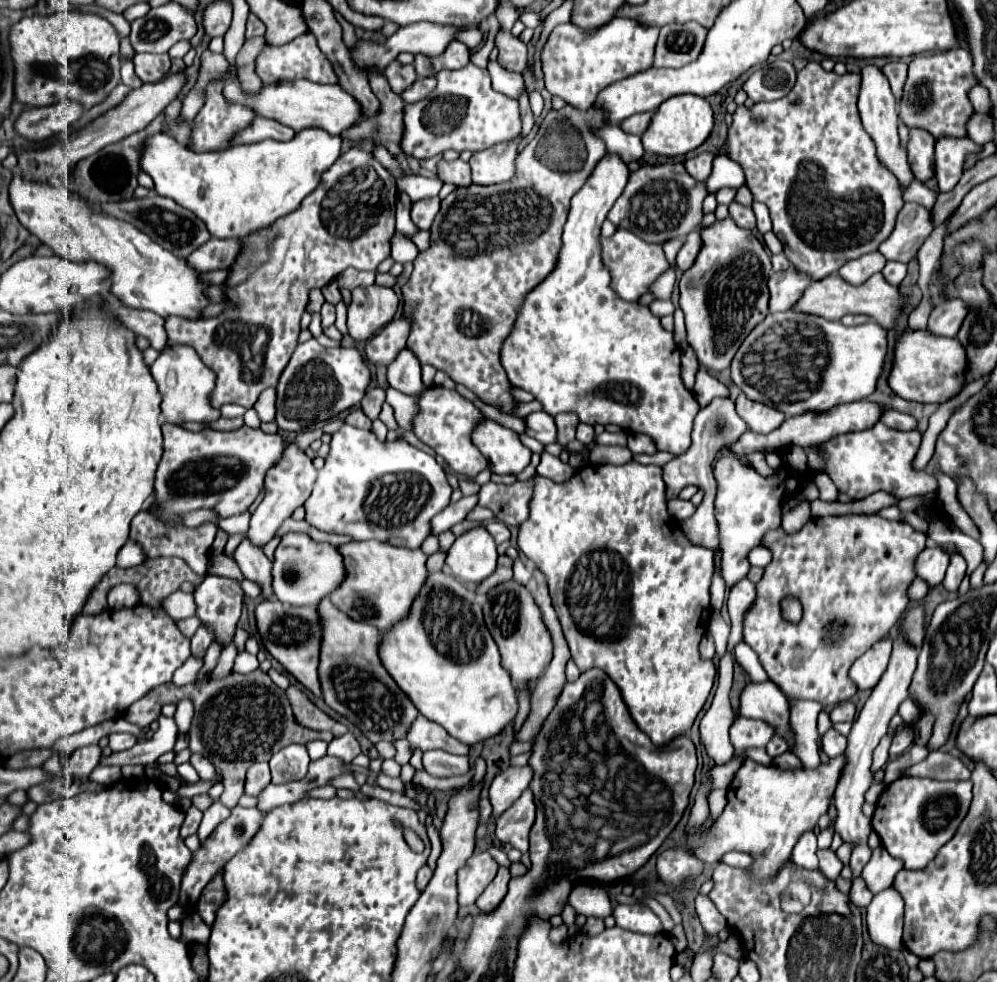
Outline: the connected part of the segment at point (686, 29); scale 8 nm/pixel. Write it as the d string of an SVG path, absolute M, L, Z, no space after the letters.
M697 22L685 24L667 24L661 28L657 50L655 50L655 68L683 68L695 62L703 50L707 38L707 28Z

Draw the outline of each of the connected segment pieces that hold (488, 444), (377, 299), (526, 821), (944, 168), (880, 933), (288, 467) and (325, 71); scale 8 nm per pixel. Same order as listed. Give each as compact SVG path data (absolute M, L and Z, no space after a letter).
M483 418L473 434L473 444L491 462L489 470L495 474L519 474L531 458L531 450L521 444L519 434L503 424Z
M373 284L367 288L355 288L347 316L351 338L357 342L373 338L387 322L393 320L399 302L399 296L385 286Z
M527 788L509 810L505 810L497 820L497 838L505 844L511 844L513 848L521 850L521 862L529 869L529 830L535 822L535 802L533 792Z
M939 138L935 142L935 178L939 190L953 190L963 174L963 160L967 152L979 152L981 146L969 138Z
M889 886L873 896L873 902L867 906L867 928L875 944L891 950L903 948L903 906L905 902L895 886Z
M291 442L289 448L283 452L283 458L279 460L279 464L273 466L267 472L267 478L265 478L265 490L267 492L265 492L265 498L259 504L259 508L253 512L251 524L249 524L249 532L247 532L247 538L249 538L249 542L253 546L263 548L277 534L277 530L283 524L283 520L289 518L295 512L295 508L305 504L305 500L311 496L311 490L313 490L313 484L315 484L315 476L317 476L317 470L315 470L311 458L307 458L305 452L299 450Z
M311 32L301 34L299 38L291 40L285 46L265 46L265 50L257 58L257 74L263 80L263 84L277 84L281 80L297 80L297 78L305 78L305 80L319 82L319 84L337 82L333 66L327 62L323 52L319 50L315 36Z

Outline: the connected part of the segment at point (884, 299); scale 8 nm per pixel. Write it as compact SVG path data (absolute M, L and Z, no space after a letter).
M837 272L813 282L803 296L799 298L799 302L793 306L795 312L803 312L803 314L813 314L813 316L821 316L825 320L841 320L845 314L867 314L871 316L877 324L881 324L885 330L891 330L895 326L895 318L899 314L901 308L901 296L899 290L895 286L891 286L883 274L875 274L871 276L865 284L861 286L851 286L849 282L845 282Z

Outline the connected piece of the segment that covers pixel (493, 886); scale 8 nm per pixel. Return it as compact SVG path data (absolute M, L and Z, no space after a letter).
M501 866L499 872L497 872L497 876L495 876L495 880L493 880L493 882L485 888L485 892L479 896L477 906L479 906L483 912L493 912L493 910L501 904L501 900L505 898L509 880L511 880L509 870Z

